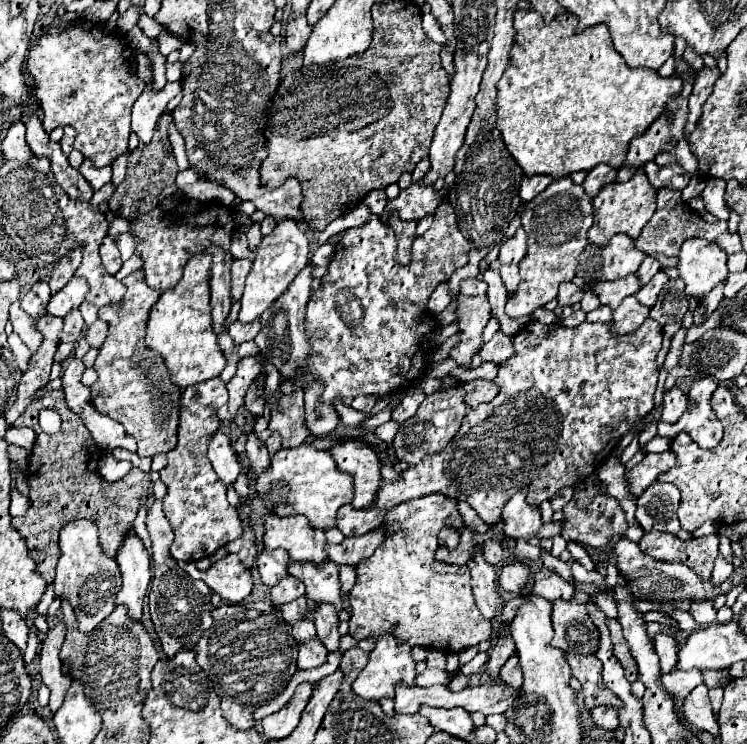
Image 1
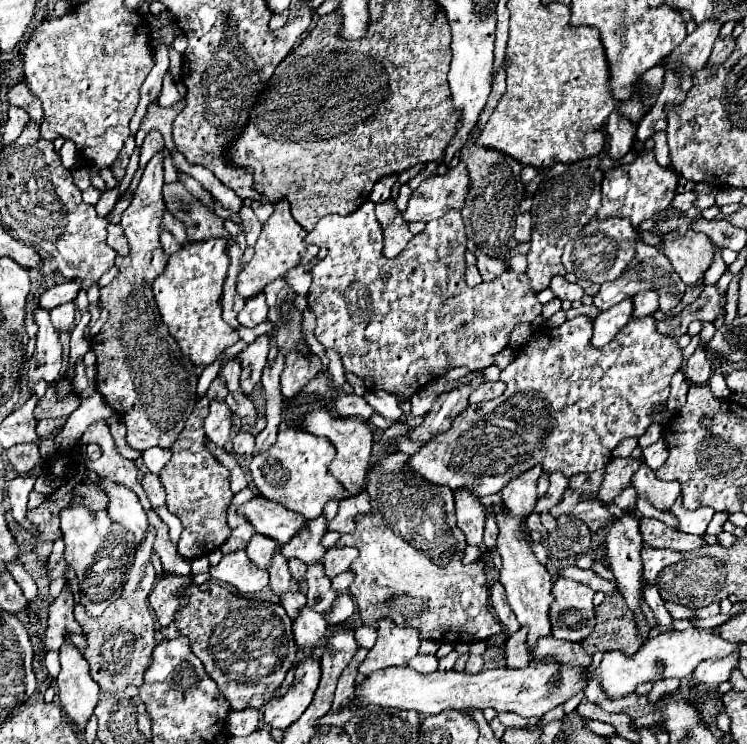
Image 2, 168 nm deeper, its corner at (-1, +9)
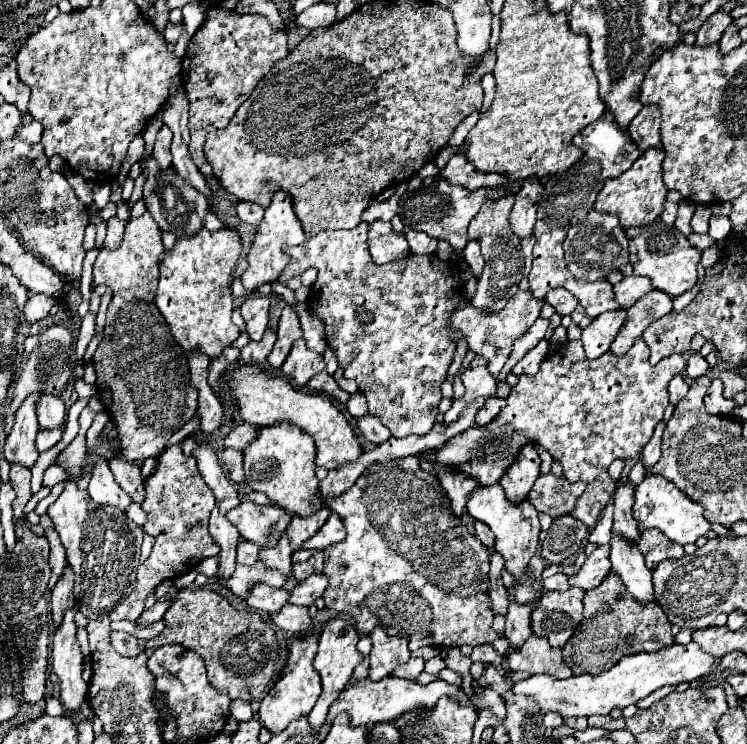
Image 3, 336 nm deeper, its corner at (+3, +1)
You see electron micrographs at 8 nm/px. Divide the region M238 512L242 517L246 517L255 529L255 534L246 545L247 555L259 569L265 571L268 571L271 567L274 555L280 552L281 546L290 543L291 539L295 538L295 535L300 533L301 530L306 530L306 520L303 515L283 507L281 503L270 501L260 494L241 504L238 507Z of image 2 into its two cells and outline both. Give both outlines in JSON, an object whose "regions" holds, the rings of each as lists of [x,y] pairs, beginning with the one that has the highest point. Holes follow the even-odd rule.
{"regions":[[[[260,494],[241,504],[238,512],[250,521],[255,534],[275,539],[275,542],[279,542],[282,546],[290,543],[301,530],[306,530],[306,520],[303,515]]],[[[254,534],[246,546],[249,559],[259,569],[268,571],[274,555],[280,552],[282,545],[279,542],[275,542],[275,539],[267,538],[261,534]]]]}

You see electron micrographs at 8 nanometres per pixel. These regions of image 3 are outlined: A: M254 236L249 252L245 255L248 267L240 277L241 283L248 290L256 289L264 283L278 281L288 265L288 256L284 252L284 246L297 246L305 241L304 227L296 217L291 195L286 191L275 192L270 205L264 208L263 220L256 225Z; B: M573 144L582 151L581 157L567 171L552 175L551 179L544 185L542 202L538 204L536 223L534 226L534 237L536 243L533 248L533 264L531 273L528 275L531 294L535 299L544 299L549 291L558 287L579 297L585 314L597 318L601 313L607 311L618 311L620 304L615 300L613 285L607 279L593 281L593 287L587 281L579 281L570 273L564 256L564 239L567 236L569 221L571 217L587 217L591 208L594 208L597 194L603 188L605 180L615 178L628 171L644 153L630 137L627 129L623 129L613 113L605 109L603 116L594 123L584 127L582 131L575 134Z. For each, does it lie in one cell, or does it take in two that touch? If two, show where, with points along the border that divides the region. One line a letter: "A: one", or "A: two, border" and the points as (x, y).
A: one
B: one

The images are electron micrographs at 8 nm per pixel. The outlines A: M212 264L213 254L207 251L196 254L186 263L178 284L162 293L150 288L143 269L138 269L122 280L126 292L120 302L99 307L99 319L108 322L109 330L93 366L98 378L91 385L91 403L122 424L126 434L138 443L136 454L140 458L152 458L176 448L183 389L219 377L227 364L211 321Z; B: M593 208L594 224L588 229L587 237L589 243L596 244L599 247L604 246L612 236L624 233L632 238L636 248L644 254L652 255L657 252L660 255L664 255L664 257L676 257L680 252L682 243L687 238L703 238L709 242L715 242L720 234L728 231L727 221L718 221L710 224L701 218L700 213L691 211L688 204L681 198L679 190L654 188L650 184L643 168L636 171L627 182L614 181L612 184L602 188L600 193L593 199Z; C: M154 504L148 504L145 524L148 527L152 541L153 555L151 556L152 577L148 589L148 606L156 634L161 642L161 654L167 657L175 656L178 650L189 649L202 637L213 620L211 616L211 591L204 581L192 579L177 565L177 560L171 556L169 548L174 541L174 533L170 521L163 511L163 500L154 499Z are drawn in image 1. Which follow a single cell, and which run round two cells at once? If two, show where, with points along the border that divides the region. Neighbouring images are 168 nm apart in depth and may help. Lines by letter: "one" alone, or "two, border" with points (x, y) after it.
A: two, border (161, 293), (148, 312), (144, 341), (165, 363), (169, 372), (169, 379), (182, 389)
B: two, border (658, 189), (656, 192), (655, 210), (639, 234), (632, 240)
C: one

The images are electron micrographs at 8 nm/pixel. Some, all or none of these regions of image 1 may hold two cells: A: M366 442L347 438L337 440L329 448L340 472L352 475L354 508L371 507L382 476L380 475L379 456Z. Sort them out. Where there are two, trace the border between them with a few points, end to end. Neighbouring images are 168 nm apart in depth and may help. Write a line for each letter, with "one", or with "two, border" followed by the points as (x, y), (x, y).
A: one

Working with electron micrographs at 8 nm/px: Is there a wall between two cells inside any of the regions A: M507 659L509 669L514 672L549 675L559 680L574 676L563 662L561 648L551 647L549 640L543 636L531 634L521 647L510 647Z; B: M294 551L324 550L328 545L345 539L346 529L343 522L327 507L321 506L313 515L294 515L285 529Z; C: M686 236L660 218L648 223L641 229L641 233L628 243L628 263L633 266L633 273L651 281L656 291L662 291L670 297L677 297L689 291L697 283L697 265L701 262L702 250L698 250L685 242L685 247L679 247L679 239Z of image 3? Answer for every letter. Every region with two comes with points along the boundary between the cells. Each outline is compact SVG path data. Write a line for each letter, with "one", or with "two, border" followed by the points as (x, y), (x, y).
A: one
B: two, border (331, 512), (326, 521), (299, 546), (300, 548)
C: one

